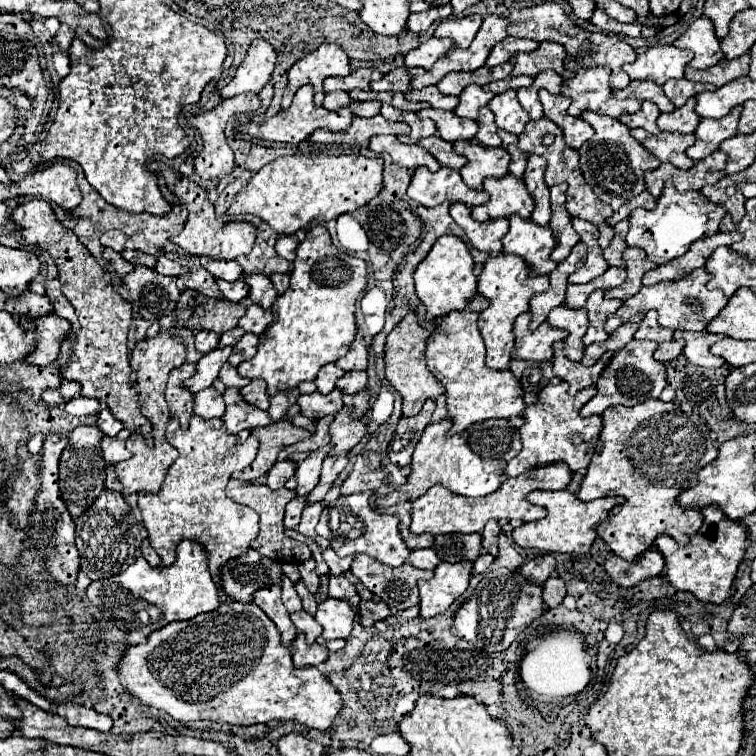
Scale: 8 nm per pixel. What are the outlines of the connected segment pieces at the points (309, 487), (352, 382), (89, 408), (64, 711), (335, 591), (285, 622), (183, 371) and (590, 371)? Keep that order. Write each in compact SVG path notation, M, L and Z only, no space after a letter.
M325 445L317 451L313 451L305 461L299 463L297 467L297 495L307 495L313 491L313 487L319 483L319 475L321 475L321 465L323 465L323 459L329 455L329 451L333 449L333 445Z
M347 371L337 381L337 387L341 387L343 393L359 393L367 387L367 371Z
M77 395L77 397L73 397L71 401L65 403L65 411L71 413L71 415L77 415L77 417L81 417L81 415L93 415L93 413L99 411L99 401Z
M59 703L57 713L69 723L69 725L81 725L89 729L97 729L101 733L109 733L113 721L109 715L97 713L93 707L77 705L77 703Z
M329 575L329 595L335 599L345 599L351 601L353 611L357 611L357 603L361 601L361 597L355 591L355 585L345 577L345 575Z
M269 585L259 589L255 595L255 603L271 617L271 621L277 625L281 633L281 641L289 645L297 637L297 629L289 619L289 613L285 605L281 603L281 585Z
M183 363L181 367L173 369L169 375L169 383L167 383L167 403L171 407L171 415L179 417L181 427L187 429L189 427L189 419L193 415L193 393L183 387L183 379L195 375L195 363Z
M557 341L555 343L555 357L553 357L553 369L555 369L555 375L561 379L561 381L567 381L569 383L569 393L575 395L579 393L583 387L589 387L589 385L595 385L599 375L603 373L605 365L611 361L613 353L605 353L595 365L591 367L585 367L577 361L569 361L563 353L563 341Z

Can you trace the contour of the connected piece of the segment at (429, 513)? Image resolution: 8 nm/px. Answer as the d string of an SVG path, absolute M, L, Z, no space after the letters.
M549 463L543 467L535 467L525 471L519 477L507 479L497 493L485 495L485 497L463 497L455 495L443 485L433 485L425 495L421 495L417 501L413 501L413 521L411 521L411 533L479 533L489 519L521 519L521 521L537 521L547 515L547 511L539 505L531 505L527 501L527 493L535 489L551 489L561 491L571 483L573 471L565 463Z

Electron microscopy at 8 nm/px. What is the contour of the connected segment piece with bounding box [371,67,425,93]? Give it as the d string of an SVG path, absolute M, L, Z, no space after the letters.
M405 68L405 69L393 69L391 73L387 73L381 81L373 81L371 83L371 89L375 91L401 91L401 93L407 93L411 91L411 76L415 77L425 73L422 68Z

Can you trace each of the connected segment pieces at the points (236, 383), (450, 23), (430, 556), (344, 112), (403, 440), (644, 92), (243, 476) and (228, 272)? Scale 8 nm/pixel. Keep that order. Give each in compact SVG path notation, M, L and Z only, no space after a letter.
M225 363L225 365L221 367L219 379L225 383L225 387L237 387L237 389L245 387L245 385L251 381L251 379L247 379L247 377L241 377L241 375L237 373L237 367L233 367L231 363Z
M467 15L467 17L457 17L457 19L445 19L445 21L441 21L437 25L435 37L451 37L457 47L465 49L475 39L481 23L483 23L481 15Z
M415 549L409 555L409 563L419 569L435 569L439 563L439 557L433 549Z
M305 85L295 93L293 105L289 109L283 109L275 117L261 123L259 137L265 139L265 141L279 141L279 143L297 145L297 143L305 141L313 131L321 129L321 127L327 127L327 129L333 129L333 131L345 131L345 129L349 129L351 121L353 121L353 113L349 113L347 107L341 107L337 111L327 111L325 107L317 107L313 103L313 87Z
M427 399L423 409L415 417L401 417L401 421L397 423L395 435L391 439L391 445L389 445L389 459L395 465L399 465L399 467L411 465L413 449L415 449L423 429L431 423L433 411L435 411L435 401Z
M645 79L645 81L631 81L627 89L613 91L613 97L617 97L617 99L637 97L637 99L641 99L641 101L649 99L649 101L653 101L653 103L659 107L659 111L663 111L663 113L675 109L675 105L667 99L667 95L663 93L663 89L661 89L659 85L655 85L653 81L647 81L647 79Z
M287 419L275 421L267 427L245 429L239 435L245 435L245 437L255 435L259 439L259 453L257 453L255 461L247 469L243 469L239 473L233 473L233 477L241 479L241 481L257 481L261 475L265 475L275 465L277 455L279 455L281 449L285 449L291 443L297 443L297 441L303 441L303 439L311 437L311 433L307 429L295 427Z
M201 257L201 265L215 275L217 279L225 279L225 281L237 281L243 273L241 265L237 261L223 261L223 259L209 259L209 257Z

